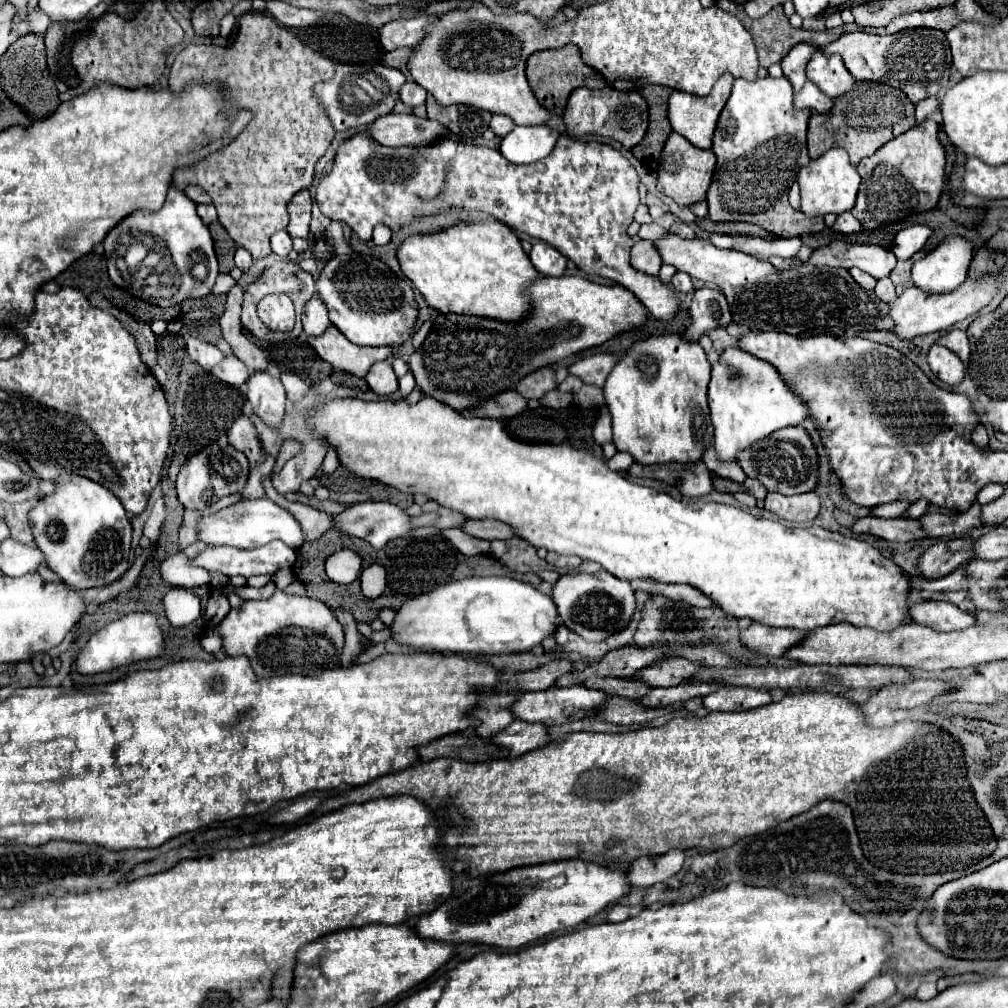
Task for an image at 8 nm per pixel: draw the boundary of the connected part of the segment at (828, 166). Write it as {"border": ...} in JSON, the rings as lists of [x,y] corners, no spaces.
{"border":[[[830,148],[820,158],[810,160],[798,172],[798,184],[800,184],[800,196],[802,196],[800,210],[804,214],[810,214],[810,216],[824,216],[828,212],[842,214],[842,212],[852,210],[852,206],[856,202],[856,192],[860,186],[860,174],[850,164],[844,148]]]}

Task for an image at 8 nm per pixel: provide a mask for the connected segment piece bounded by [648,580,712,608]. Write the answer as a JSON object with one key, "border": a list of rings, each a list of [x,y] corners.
{"border":[[[650,580],[650,596],[664,596],[668,600],[676,600],[676,602],[686,602],[690,606],[698,606],[698,608],[708,608],[712,606],[712,600],[708,596],[704,596],[700,590],[688,586],[688,584],[664,584],[658,580]]]}

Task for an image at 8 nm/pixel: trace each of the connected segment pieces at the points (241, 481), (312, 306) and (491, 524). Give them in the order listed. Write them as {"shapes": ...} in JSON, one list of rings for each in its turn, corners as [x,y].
{"shapes":[[[[212,444],[184,462],[176,478],[176,492],[184,508],[204,510],[206,506],[218,502],[224,496],[240,494],[246,486],[246,480],[248,480],[248,460],[244,458],[244,454],[232,446],[222,448],[220,444]]],[[[314,296],[312,302],[308,302],[308,306],[304,308],[302,324],[304,324],[304,336],[308,336],[308,338],[322,336],[326,332],[326,328],[330,326],[328,310],[326,310],[324,302],[318,300],[318,296]]],[[[468,520],[462,528],[466,534],[480,540],[510,540],[518,538],[518,534],[504,522],[498,520]]]]}

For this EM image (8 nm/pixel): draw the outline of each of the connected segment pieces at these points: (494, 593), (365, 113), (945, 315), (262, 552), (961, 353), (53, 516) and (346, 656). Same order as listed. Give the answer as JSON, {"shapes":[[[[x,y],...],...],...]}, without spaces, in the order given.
{"shapes":[[[[472,576],[464,580],[438,586],[432,592],[408,600],[402,610],[396,612],[392,624],[392,638],[406,646],[416,646],[420,650],[472,654],[472,656],[492,656],[492,654],[520,654],[528,652],[542,640],[552,638],[558,628],[558,610],[548,594],[542,594],[532,584],[508,578],[508,576]]],[[[338,64],[334,78],[316,84],[314,94],[320,100],[334,130],[342,132],[348,128],[364,128],[376,118],[392,112],[404,82],[406,78],[400,70],[382,64]]],[[[1000,276],[994,278],[992,282],[964,282],[964,286],[960,286],[960,290],[954,290],[952,294],[940,294],[940,298],[932,298],[930,294],[924,294],[922,290],[916,290],[916,286],[906,288],[896,302],[890,306],[888,318],[894,322],[892,326],[892,334],[898,336],[900,340],[910,340],[922,334],[930,334],[930,332],[944,332],[948,328],[952,328],[956,322],[964,320],[970,314],[976,314],[978,310],[982,310],[992,296],[996,294],[1000,286]]],[[[270,542],[252,550],[238,550],[232,546],[212,546],[198,554],[192,562],[206,570],[218,570],[226,576],[274,576],[282,568],[290,568],[296,560],[296,552],[282,542]]],[[[950,330],[948,334],[944,334],[944,336],[938,338],[938,344],[946,346],[948,350],[952,350],[962,362],[970,360],[970,342],[968,342],[966,332],[962,332],[962,330]]],[[[82,476],[58,478],[56,492],[30,510],[30,524],[38,548],[48,558],[48,568],[74,590],[110,586],[130,568],[130,518],[122,502],[102,484]]],[[[336,610],[336,618],[340,620],[344,634],[346,634],[346,644],[344,644],[344,652],[340,658],[342,666],[352,666],[356,662],[356,658],[362,654],[364,650],[364,638],[356,628],[356,620],[352,618],[350,612],[344,610]]]]}

